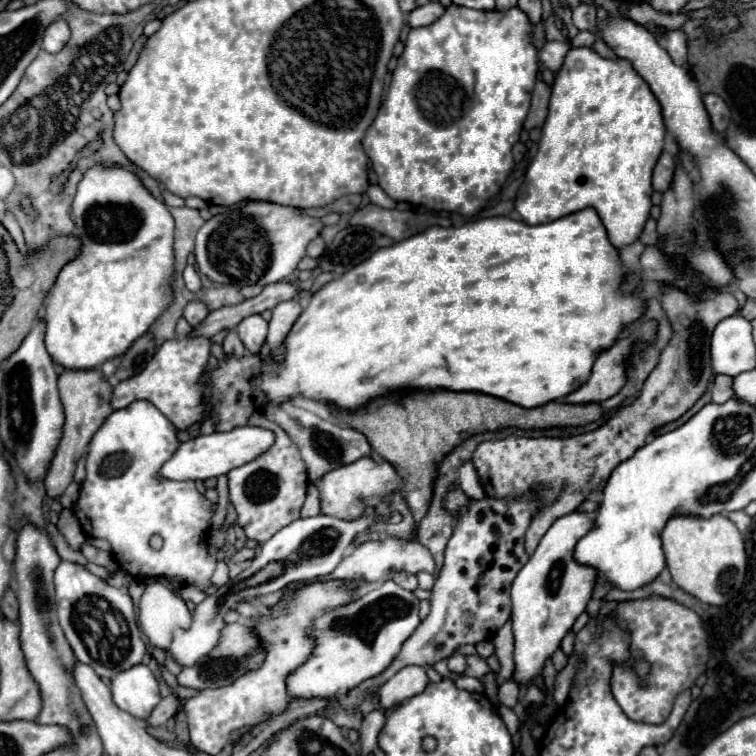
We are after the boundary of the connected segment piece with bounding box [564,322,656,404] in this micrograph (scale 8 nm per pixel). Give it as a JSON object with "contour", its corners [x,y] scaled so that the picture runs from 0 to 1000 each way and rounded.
{"contour":[[[854,426],[844,431],[831,447],[820,447],[812,458],[799,463],[783,487],[780,500],[754,519],[746,529],[751,534],[780,534],[780,532],[796,532],[810,526],[828,505],[828,487],[825,474],[833,466],[833,458],[839,450],[865,450],[868,444],[868,426]]]}

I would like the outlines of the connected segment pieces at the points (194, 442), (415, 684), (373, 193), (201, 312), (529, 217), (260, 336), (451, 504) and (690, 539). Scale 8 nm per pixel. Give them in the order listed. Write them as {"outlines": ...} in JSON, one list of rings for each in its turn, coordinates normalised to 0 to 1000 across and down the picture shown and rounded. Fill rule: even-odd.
{"outlines":[[[[317,563],[304,571],[283,571],[275,577],[259,577],[230,598],[230,603],[217,611],[217,616],[209,622],[209,632],[217,635],[275,635],[302,627],[307,619],[315,619],[325,614],[328,608],[336,608],[344,603],[344,598],[352,598],[362,587],[362,574],[341,566],[341,563]]],[[[534,881],[529,889],[524,889],[503,913],[503,934],[508,939],[516,939],[534,926],[556,918],[566,907],[566,894],[558,881]]],[[[489,246],[484,257],[487,257],[489,267],[497,272],[505,272],[505,275],[521,275],[524,272],[524,267],[503,246]]],[[[251,399],[251,402],[246,405],[246,410],[243,410],[243,421],[249,423],[251,431],[265,429],[272,418],[275,418],[275,410],[272,410],[272,405],[270,405],[267,399]]],[[[754,63],[730,114],[712,204],[680,265],[683,280],[696,296],[720,296],[780,272],[799,294],[810,325],[815,331],[833,325],[847,315],[852,296],[860,288],[865,254],[862,225],[878,193],[878,175],[873,138],[833,82],[794,77],[783,63]]],[[[333,415],[333,418],[325,418],[315,431],[315,444],[317,450],[323,452],[323,458],[331,463],[331,466],[344,466],[349,450],[352,450],[352,442],[354,442],[354,426],[344,418],[344,415]]],[[[606,643],[598,646],[598,648],[593,651],[593,656],[587,659],[587,669],[590,669],[601,683],[603,683],[603,677],[606,677],[616,664],[619,664],[619,656],[616,656]]],[[[947,680],[937,688],[923,683],[892,683],[876,701],[876,728],[892,772],[931,799],[960,802],[968,791],[968,780],[984,772],[984,712],[960,683]]]]}

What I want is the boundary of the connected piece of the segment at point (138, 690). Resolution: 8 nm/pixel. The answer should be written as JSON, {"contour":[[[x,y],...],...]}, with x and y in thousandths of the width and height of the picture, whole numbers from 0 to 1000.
{"contour":[[[180,878],[156,889],[146,899],[146,913],[153,934],[185,952],[190,952],[190,947],[214,926],[209,899],[193,878]]]}

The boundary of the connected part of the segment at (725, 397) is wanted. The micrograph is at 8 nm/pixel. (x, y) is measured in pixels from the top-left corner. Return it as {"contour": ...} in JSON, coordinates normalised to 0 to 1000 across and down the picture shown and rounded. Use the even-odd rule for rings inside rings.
{"contour":[[[947,497],[942,511],[942,532],[958,534],[971,524],[968,519],[968,500],[966,497]]]}

